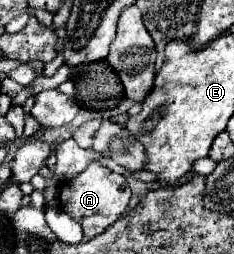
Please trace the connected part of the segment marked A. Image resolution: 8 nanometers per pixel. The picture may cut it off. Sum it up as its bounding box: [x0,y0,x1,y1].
[60,162,130,238]

